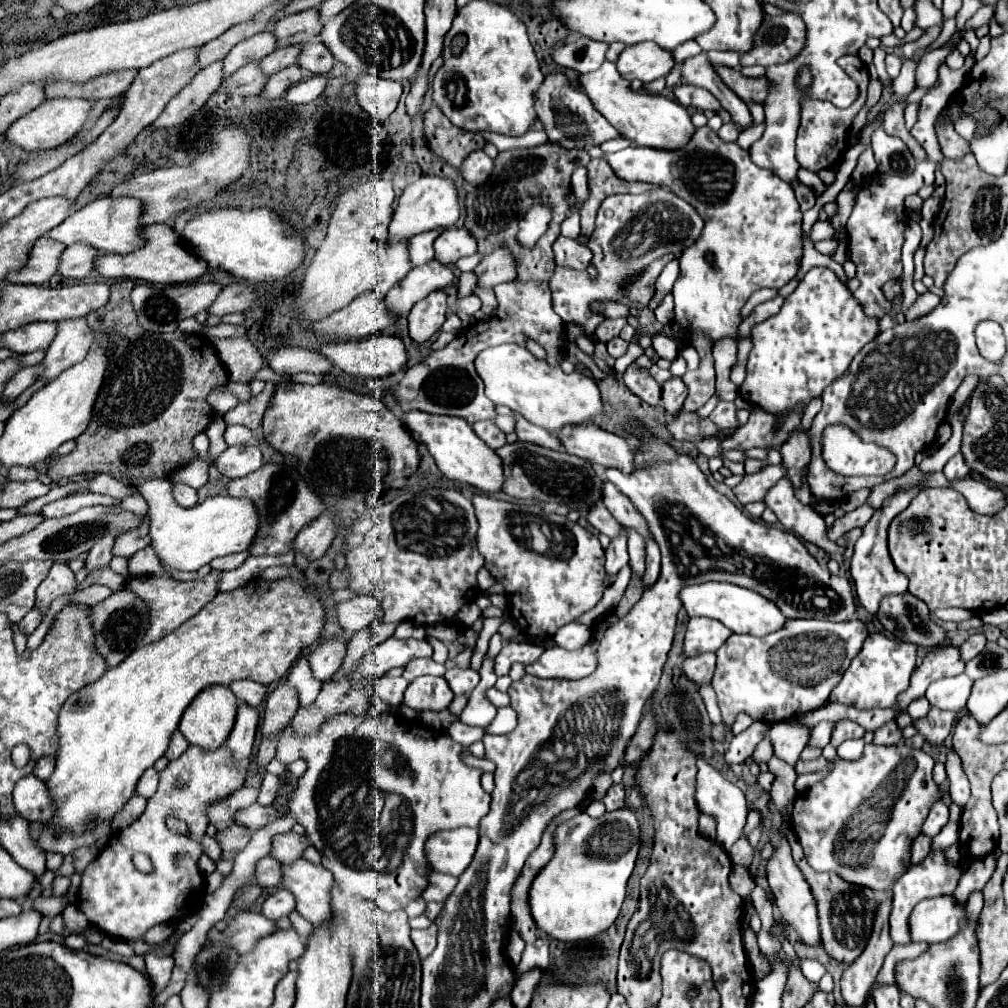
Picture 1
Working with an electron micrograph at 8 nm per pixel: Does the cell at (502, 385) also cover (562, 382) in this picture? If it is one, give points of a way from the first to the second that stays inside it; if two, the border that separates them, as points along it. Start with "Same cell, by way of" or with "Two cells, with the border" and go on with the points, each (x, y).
Same cell, by way of (531, 383)

